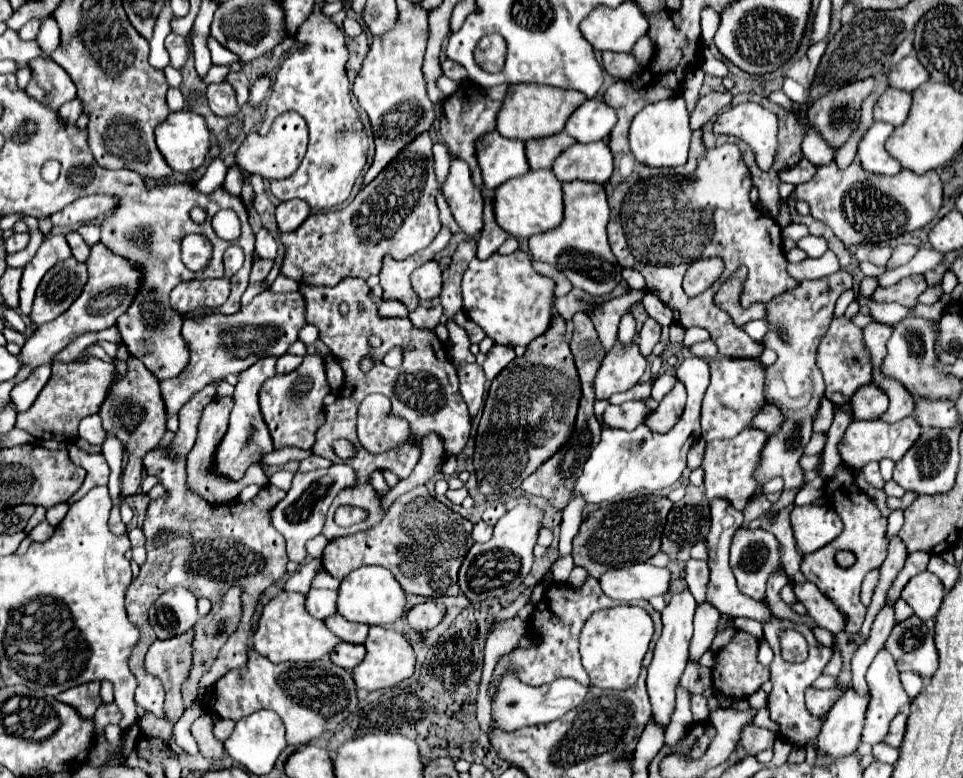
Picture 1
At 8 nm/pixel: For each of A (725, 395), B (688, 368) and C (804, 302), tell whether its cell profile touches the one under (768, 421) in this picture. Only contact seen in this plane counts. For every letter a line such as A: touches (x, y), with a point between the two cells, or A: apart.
A: touches (757, 412)
B: apart
C: touches (784, 417)

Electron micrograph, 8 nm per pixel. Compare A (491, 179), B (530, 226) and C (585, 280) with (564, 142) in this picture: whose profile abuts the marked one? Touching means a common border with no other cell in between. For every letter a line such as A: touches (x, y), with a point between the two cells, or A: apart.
A: touches (526, 156)
B: touches (540, 169)
C: apart

